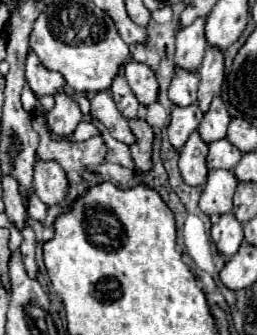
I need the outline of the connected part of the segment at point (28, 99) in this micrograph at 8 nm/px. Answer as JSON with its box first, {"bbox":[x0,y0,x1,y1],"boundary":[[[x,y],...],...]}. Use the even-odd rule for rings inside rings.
{"bbox":[21,83,38,113],"boundary":[[[25,83],[21,93],[21,103],[22,107],[28,113],[32,113],[35,105],[38,103],[36,96],[34,95],[27,83]]]}

